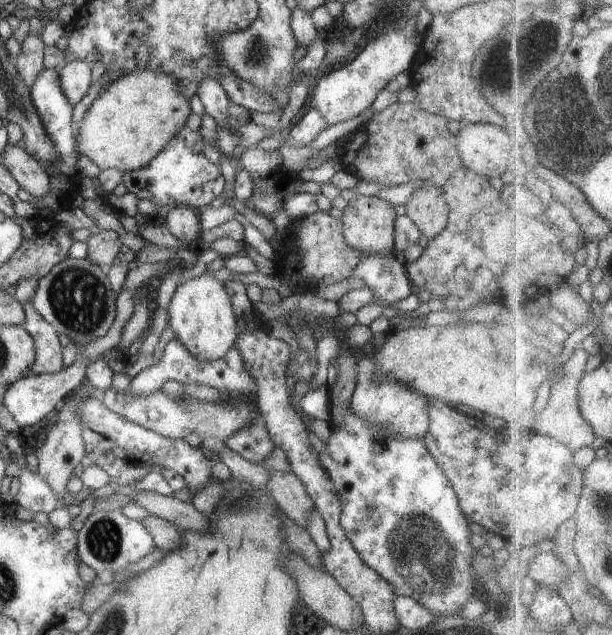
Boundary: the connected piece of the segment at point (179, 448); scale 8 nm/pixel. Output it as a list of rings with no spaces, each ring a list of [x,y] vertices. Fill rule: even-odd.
[[[100,398],[84,399],[77,408],[77,414],[83,428],[81,433],[87,455],[94,460],[93,464],[110,474],[115,488],[125,489],[129,482],[136,478],[141,478],[152,471],[161,472],[165,468],[172,468],[183,476],[190,490],[204,487],[213,480],[212,467],[202,447],[192,448],[184,440],[163,437],[127,421],[122,415],[110,412],[100,402]]]

